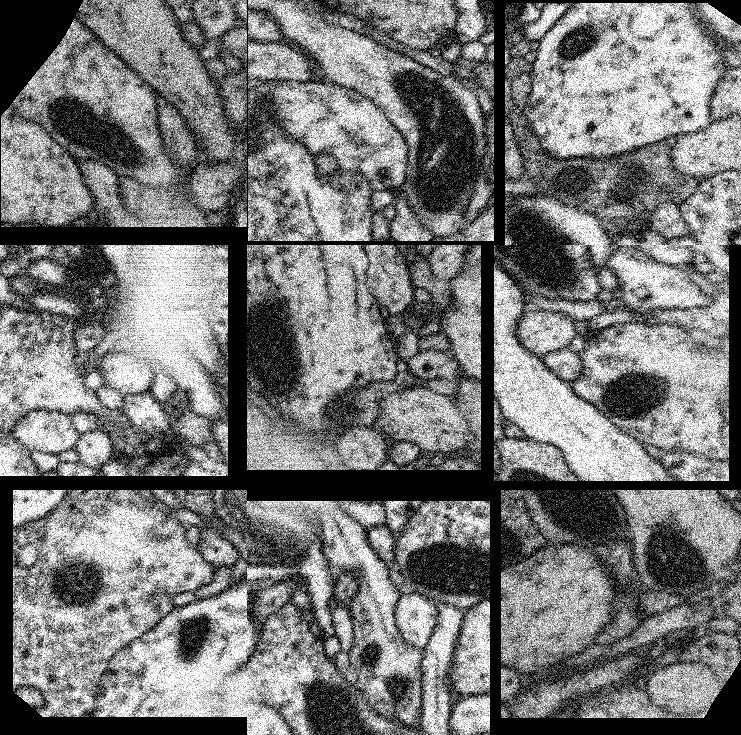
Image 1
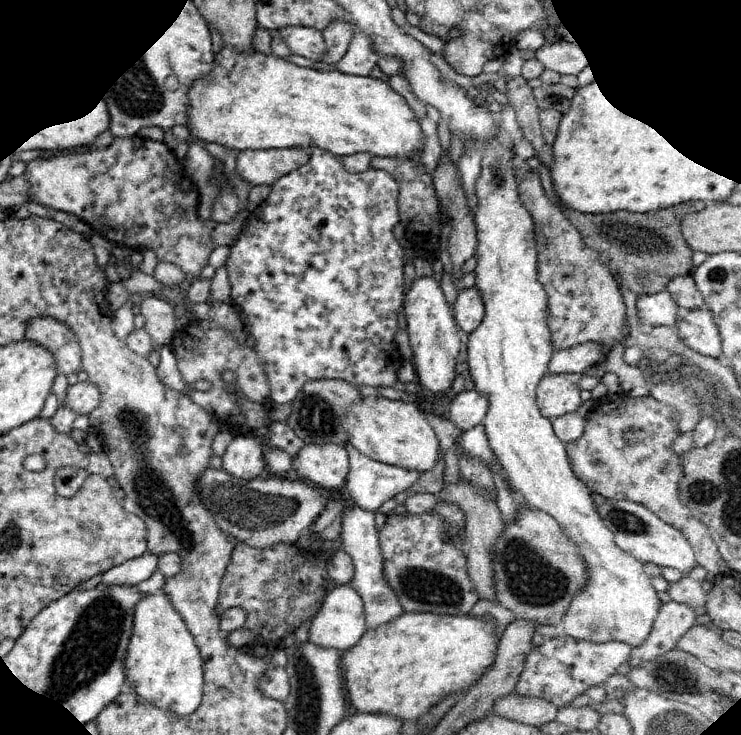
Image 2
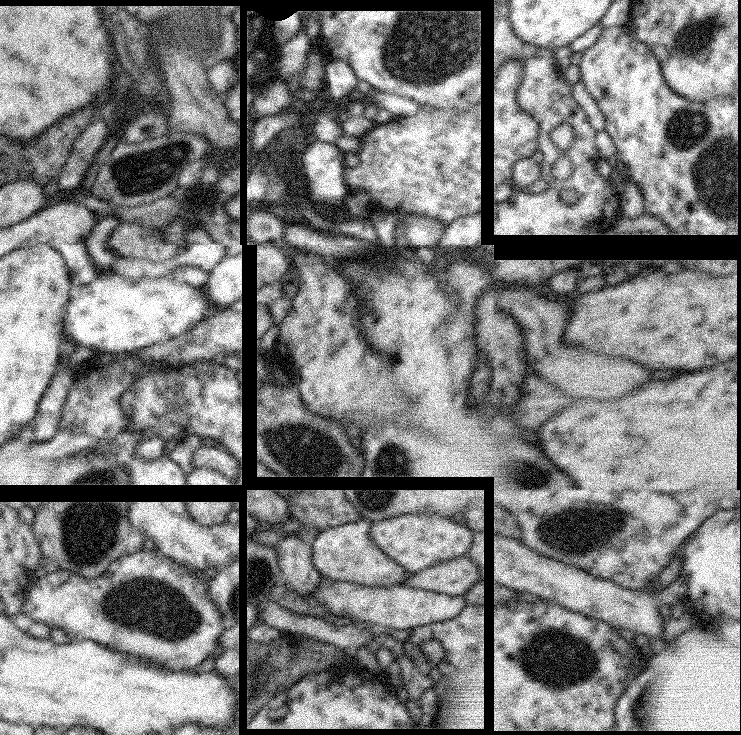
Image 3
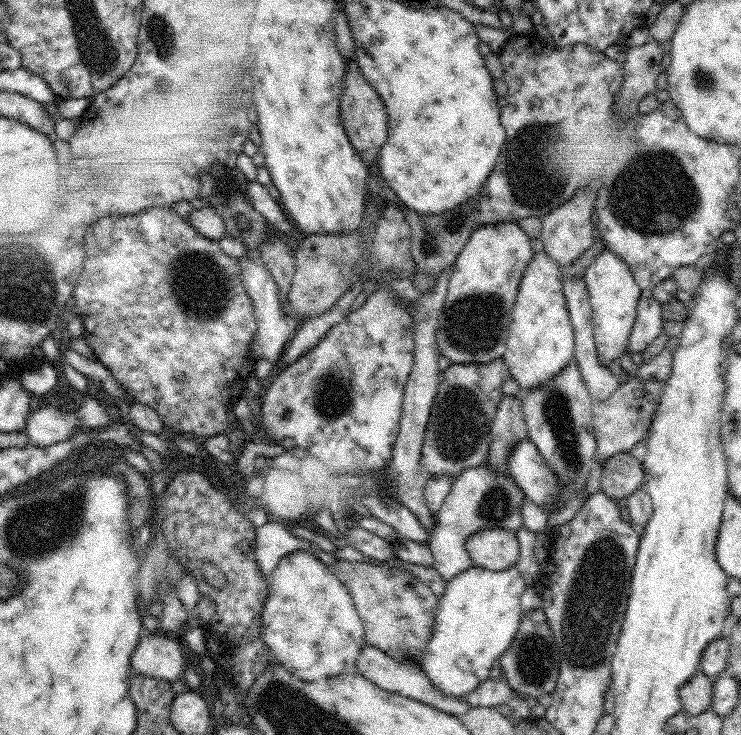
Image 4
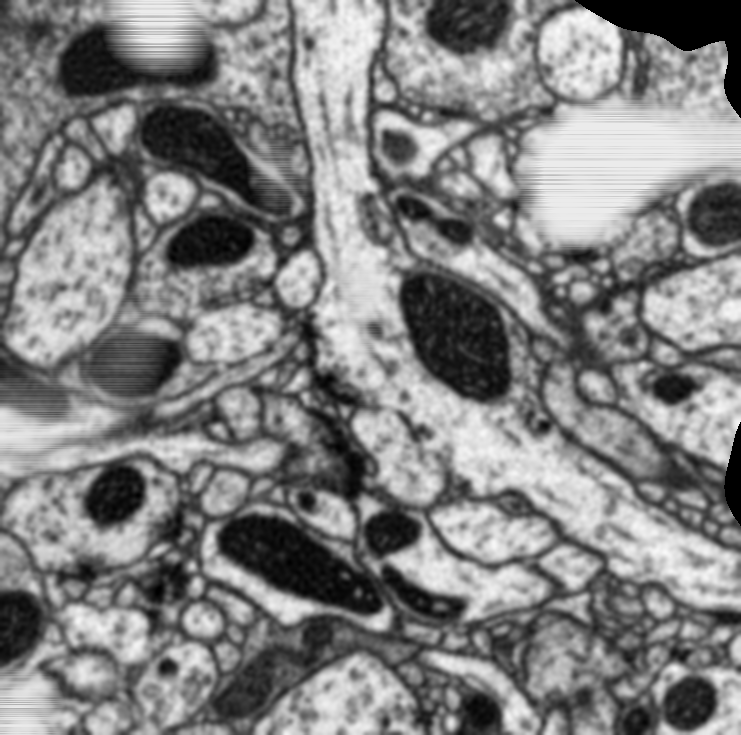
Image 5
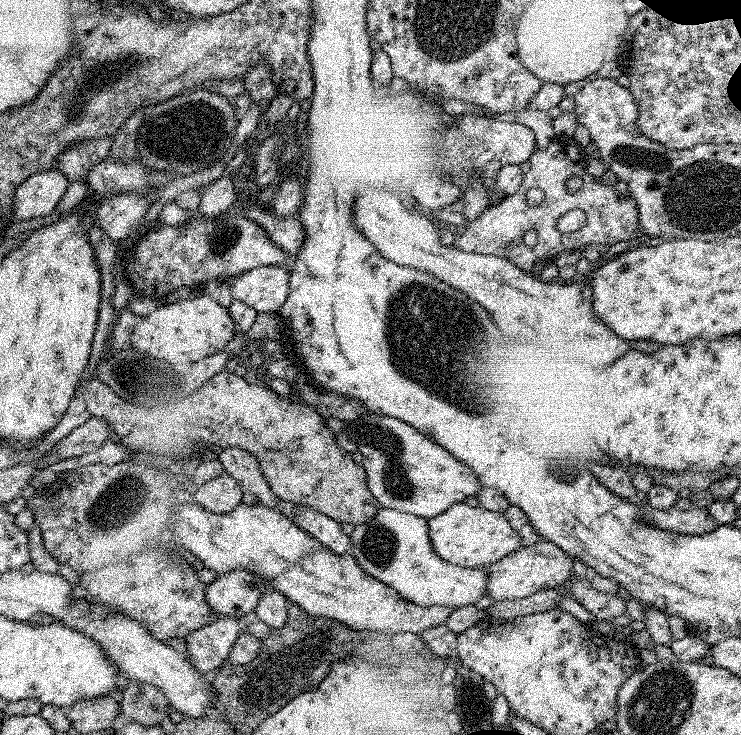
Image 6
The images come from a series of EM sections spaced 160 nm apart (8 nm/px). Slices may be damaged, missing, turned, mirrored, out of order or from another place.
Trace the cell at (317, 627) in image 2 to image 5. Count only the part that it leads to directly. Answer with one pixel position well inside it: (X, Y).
(171, 196)

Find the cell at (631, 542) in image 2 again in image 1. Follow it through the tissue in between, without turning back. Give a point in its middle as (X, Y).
(703, 473)

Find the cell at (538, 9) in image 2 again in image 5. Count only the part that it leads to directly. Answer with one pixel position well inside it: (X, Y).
(570, 667)

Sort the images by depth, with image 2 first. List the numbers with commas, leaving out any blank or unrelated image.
2, 1, 5, 6, 3, 4

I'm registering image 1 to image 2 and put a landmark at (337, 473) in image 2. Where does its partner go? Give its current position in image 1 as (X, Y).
(357, 447)

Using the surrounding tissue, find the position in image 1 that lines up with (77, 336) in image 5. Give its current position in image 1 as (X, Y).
(600, 551)

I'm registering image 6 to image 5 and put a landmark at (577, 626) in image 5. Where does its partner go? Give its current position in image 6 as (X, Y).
(568, 626)

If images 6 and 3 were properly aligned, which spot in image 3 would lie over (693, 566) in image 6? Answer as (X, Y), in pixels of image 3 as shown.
(709, 563)

